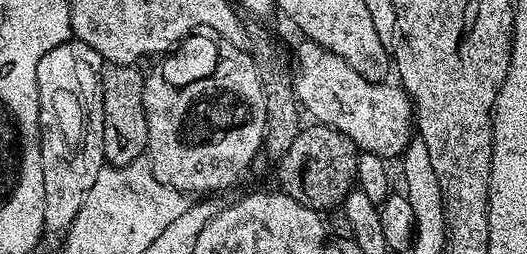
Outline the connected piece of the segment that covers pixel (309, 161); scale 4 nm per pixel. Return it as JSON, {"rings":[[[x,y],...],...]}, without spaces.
{"rings":[[[321,125],[309,126],[303,126],[299,130],[288,153],[284,153],[284,157],[277,160],[277,186],[281,194],[292,197],[292,201],[313,211],[326,213],[329,207],[341,208],[347,193],[355,186],[360,152],[351,139],[344,137],[344,133]]]}

